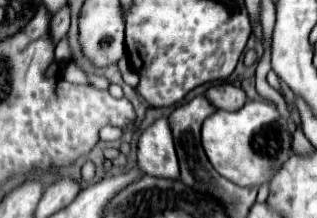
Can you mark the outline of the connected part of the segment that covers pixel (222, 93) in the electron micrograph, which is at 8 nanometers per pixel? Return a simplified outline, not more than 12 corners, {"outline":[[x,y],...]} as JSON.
{"outline":[[230,83],[212,85],[206,99],[224,111],[238,111],[248,99]]}

